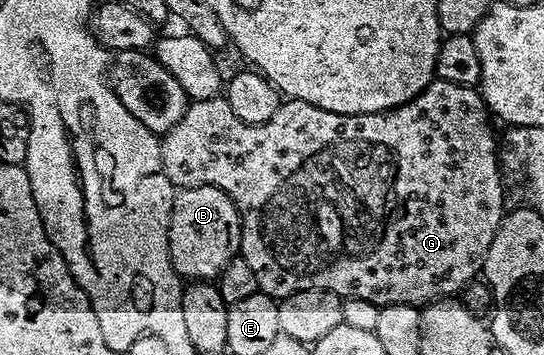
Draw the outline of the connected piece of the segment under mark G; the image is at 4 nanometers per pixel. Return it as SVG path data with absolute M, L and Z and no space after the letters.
M440 78L429 83L415 99L409 99L407 103L391 107L388 111L367 115L345 115L320 109L303 99L287 98L268 121L245 123L236 117L236 113L232 113L232 105L228 105L225 97L196 99L187 106L184 117L180 117L180 121L176 121L176 125L161 136L162 170L170 186L175 189L210 183L228 193L242 219L240 257L248 261L252 273L256 273L258 290L265 295L281 301L295 291L331 291L348 299L363 299L379 305L425 305L439 297L453 296L453 291L460 290L474 274L477 276L481 272L492 237L496 237L496 229L502 224L502 171L498 168L498 143L494 140L489 118L486 100L474 87Z

